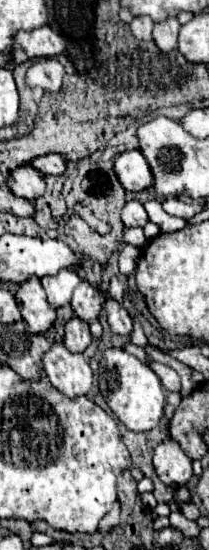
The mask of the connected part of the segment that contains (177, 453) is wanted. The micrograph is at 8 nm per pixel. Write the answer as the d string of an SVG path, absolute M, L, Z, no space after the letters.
M174 439L162 441L154 449L154 469L164 485L182 487L192 477L192 459Z

